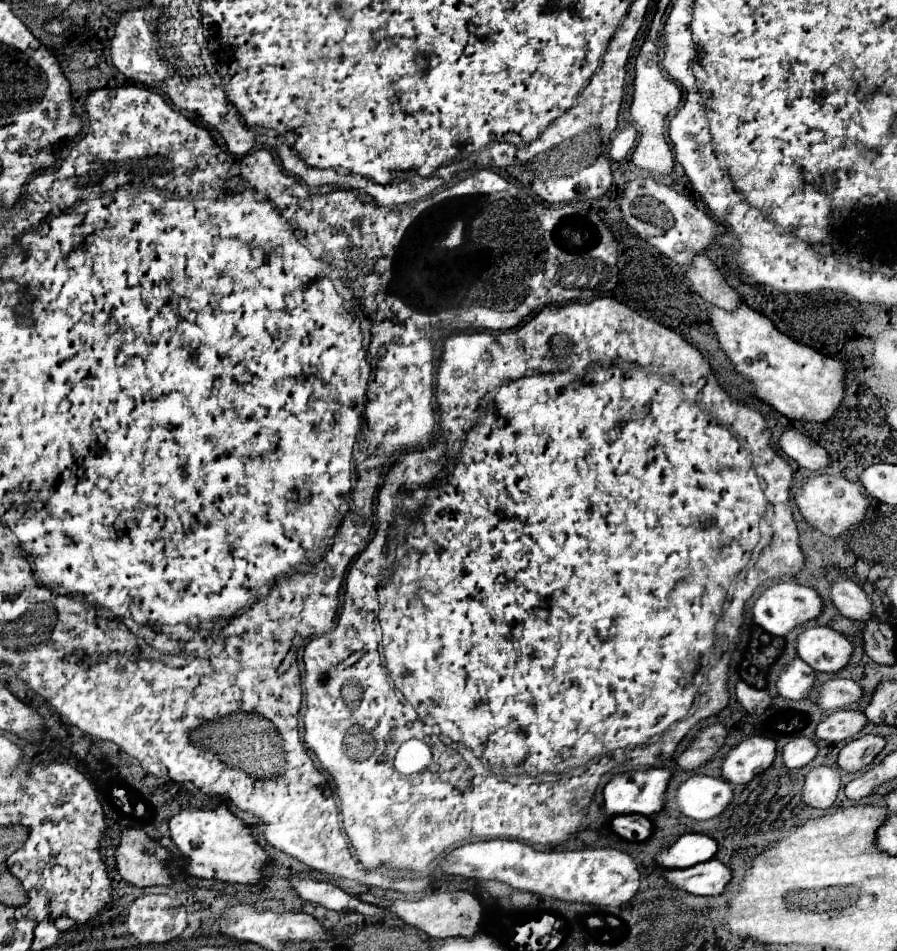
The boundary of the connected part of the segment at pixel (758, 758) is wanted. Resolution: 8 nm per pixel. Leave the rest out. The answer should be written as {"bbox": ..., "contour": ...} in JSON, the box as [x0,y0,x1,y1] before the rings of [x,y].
{"bbox":[722,736,776,784],"contour":[[[750,736],[742,740],[722,762],[722,778],[732,784],[746,784],[768,770],[776,758],[776,740]]]}

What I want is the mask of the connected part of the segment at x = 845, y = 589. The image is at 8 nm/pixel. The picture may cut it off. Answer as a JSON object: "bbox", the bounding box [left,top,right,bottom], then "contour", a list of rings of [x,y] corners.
{"bbox":[830,580,874,622],"contour":[[[840,580],[832,584],[830,598],[834,606],[842,612],[842,616],[850,620],[868,622],[874,616],[874,604],[870,596],[852,580]]]}

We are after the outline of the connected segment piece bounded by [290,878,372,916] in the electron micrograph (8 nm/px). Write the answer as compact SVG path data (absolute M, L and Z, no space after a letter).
M292 878L290 880L294 890L300 894L300 898L310 900L314 904L326 906L330 910L338 910L338 912L358 912L358 914L372 914L372 906L350 896L348 892L344 892L342 888L328 884L328 882L316 882L316 880L300 880L300 878Z

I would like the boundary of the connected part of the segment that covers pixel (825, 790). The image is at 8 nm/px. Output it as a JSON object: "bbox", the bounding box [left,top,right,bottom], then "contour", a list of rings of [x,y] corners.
{"bbox":[802,766,840,810],"contour":[[[820,766],[814,768],[808,776],[806,776],[806,784],[802,790],[802,800],[804,804],[808,804],[810,808],[820,808],[820,810],[828,810],[840,790],[840,774],[834,768],[828,766]]]}

